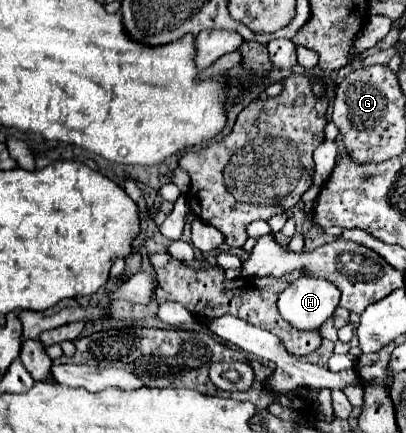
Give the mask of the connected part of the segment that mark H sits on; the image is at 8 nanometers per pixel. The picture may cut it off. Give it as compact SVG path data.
M304 274L290 282L278 298L278 310L298 330L318 330L338 306L338 288L322 278Z

